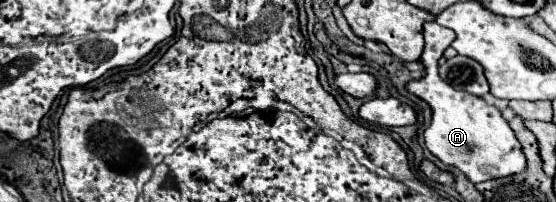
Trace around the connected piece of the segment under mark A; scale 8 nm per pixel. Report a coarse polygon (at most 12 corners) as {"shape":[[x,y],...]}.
{"shape":[[424,24],[426,76],[408,92],[432,108],[426,148],[474,184],[522,174],[500,110],[440,80],[452,30]]}

